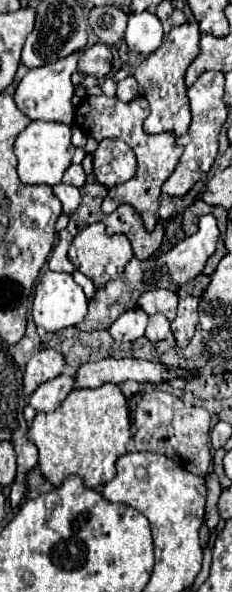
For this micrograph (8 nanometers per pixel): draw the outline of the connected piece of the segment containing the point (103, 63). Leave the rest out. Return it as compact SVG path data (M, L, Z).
M97 42L95 46L87 48L87 50L81 54L81 58L79 58L79 72L81 72L83 76L93 74L93 76L97 76L99 80L103 80L103 78L111 72L111 60L113 60L113 56L111 56L109 46Z

